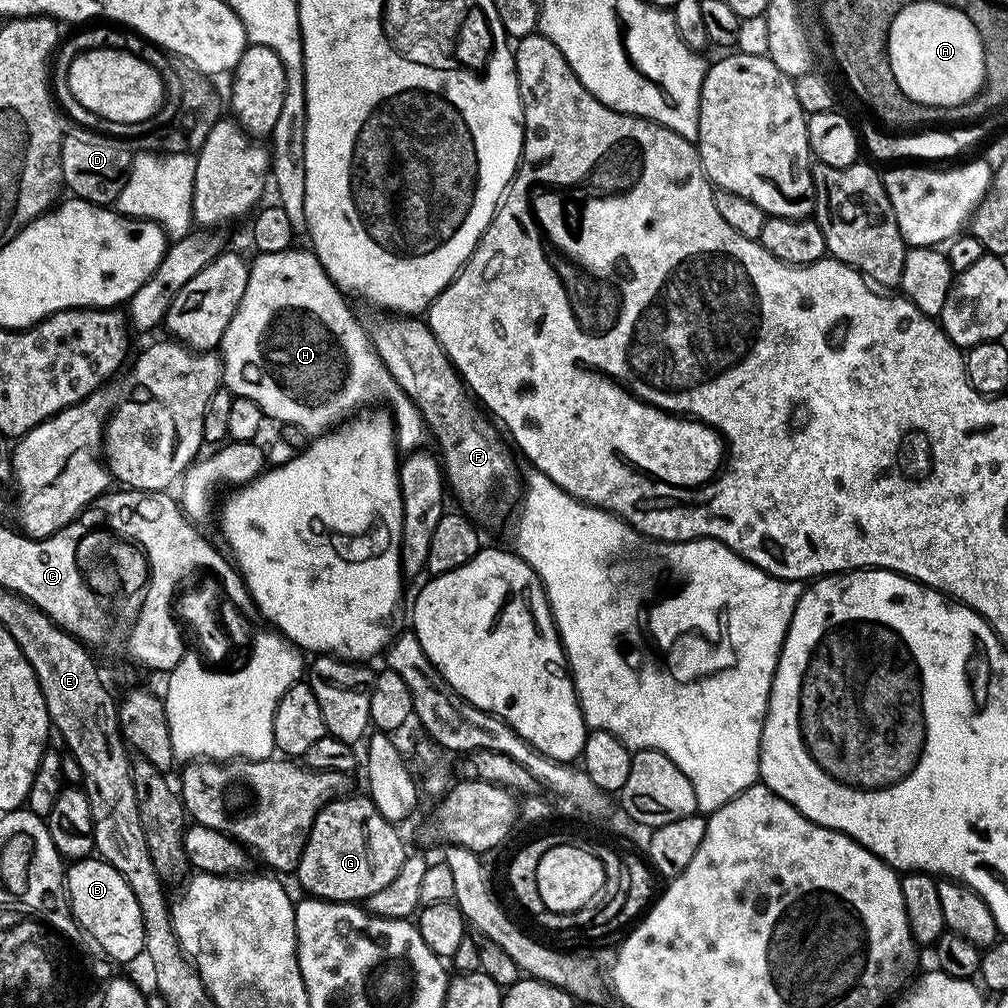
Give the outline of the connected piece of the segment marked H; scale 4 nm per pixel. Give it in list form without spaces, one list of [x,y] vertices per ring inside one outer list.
[[[293,246],[284,252],[262,252],[255,257],[256,261],[254,259],[251,261],[248,269],[248,281],[246,282],[246,294],[242,294],[242,302],[238,302],[234,318],[230,322],[230,326],[226,326],[226,334],[220,339],[218,352],[224,362],[223,387],[227,388],[233,396],[250,398],[250,402],[258,402],[258,406],[264,411],[265,417],[269,421],[281,420],[284,424],[293,424],[294,427],[301,428],[304,432],[309,432],[309,437],[312,438],[337,427],[341,422],[347,421],[353,414],[359,413],[356,412],[359,408],[364,408],[367,404],[374,403],[375,400],[384,399],[392,407],[393,413],[391,412],[391,415],[394,417],[397,445],[401,449],[410,448],[406,450],[419,449],[423,445],[420,443],[424,440],[424,428],[426,432],[426,421],[420,409],[397,386],[396,379],[384,369],[384,364],[380,361],[380,357],[377,356],[376,350],[372,346],[372,341],[369,340],[368,333],[364,330],[363,323],[358,319],[358,316],[356,320],[355,314],[348,309],[348,304],[344,301],[347,300],[345,293],[341,292],[333,280],[328,277],[315,252],[311,250],[299,252],[298,248]]]

